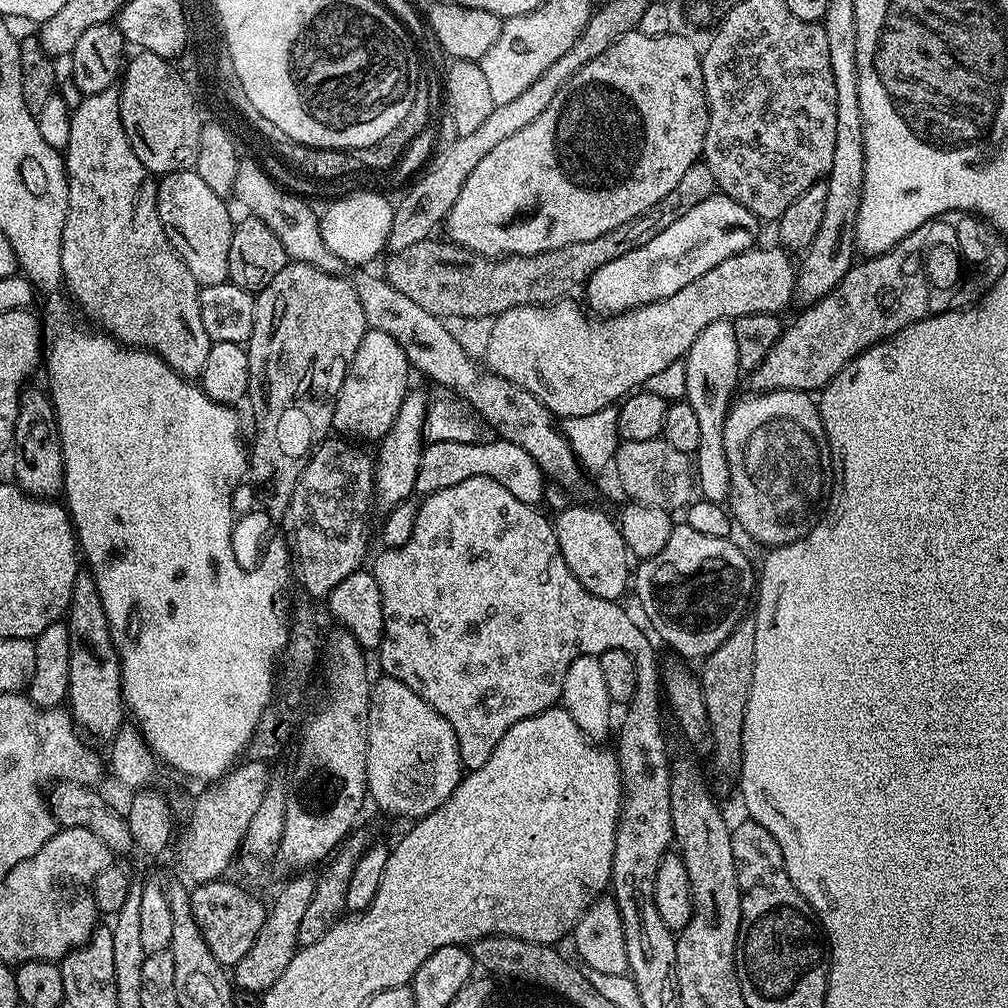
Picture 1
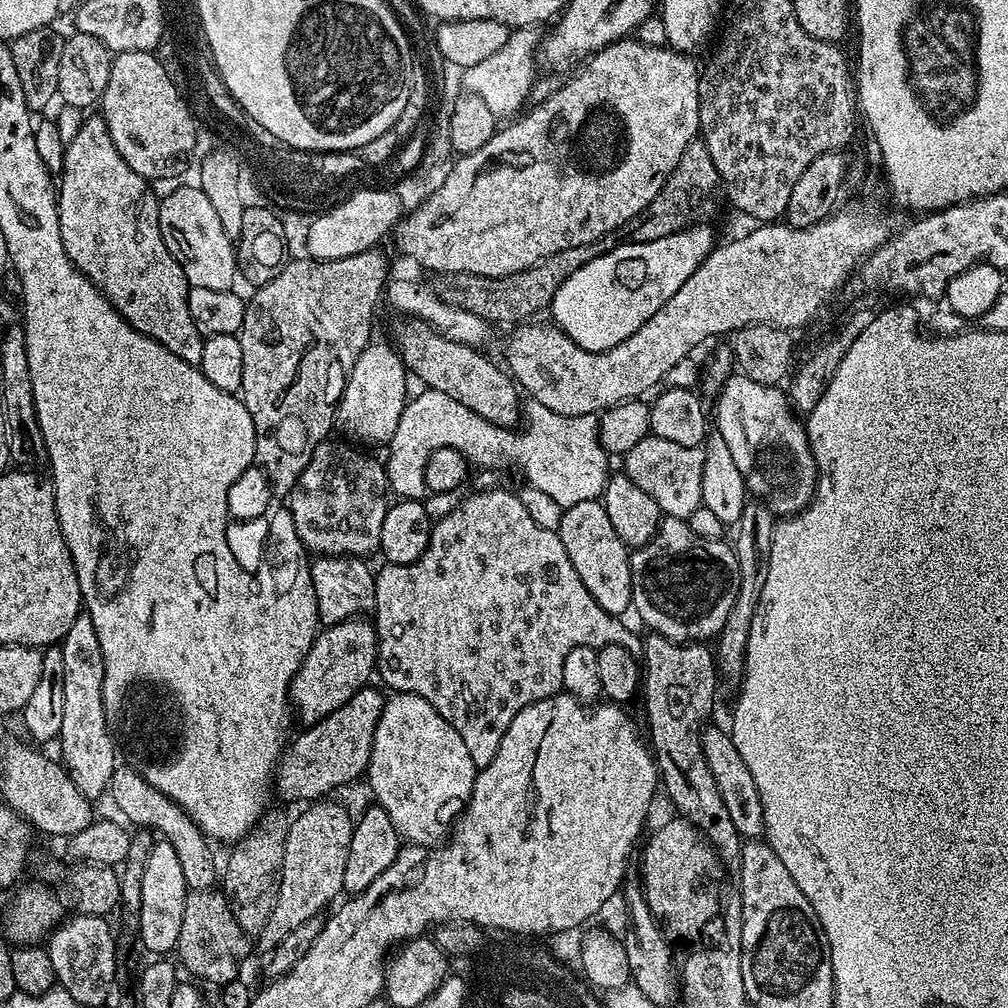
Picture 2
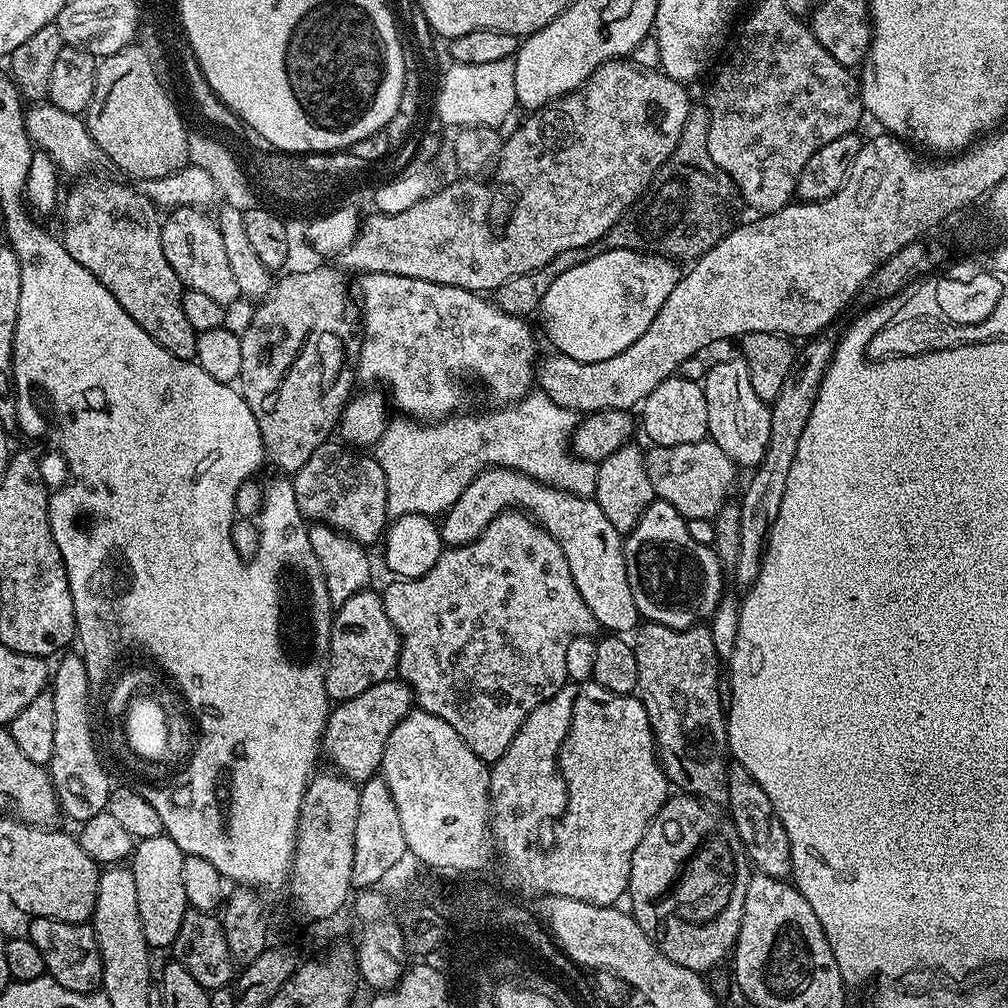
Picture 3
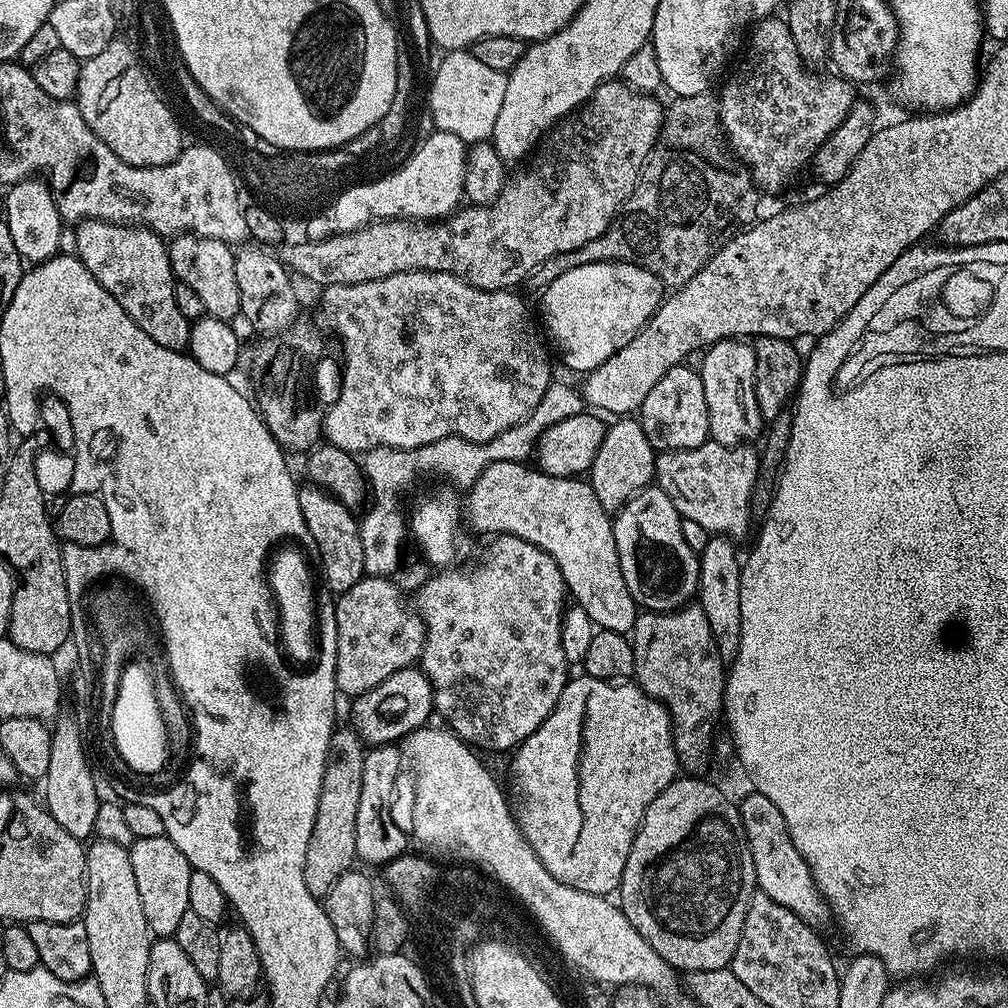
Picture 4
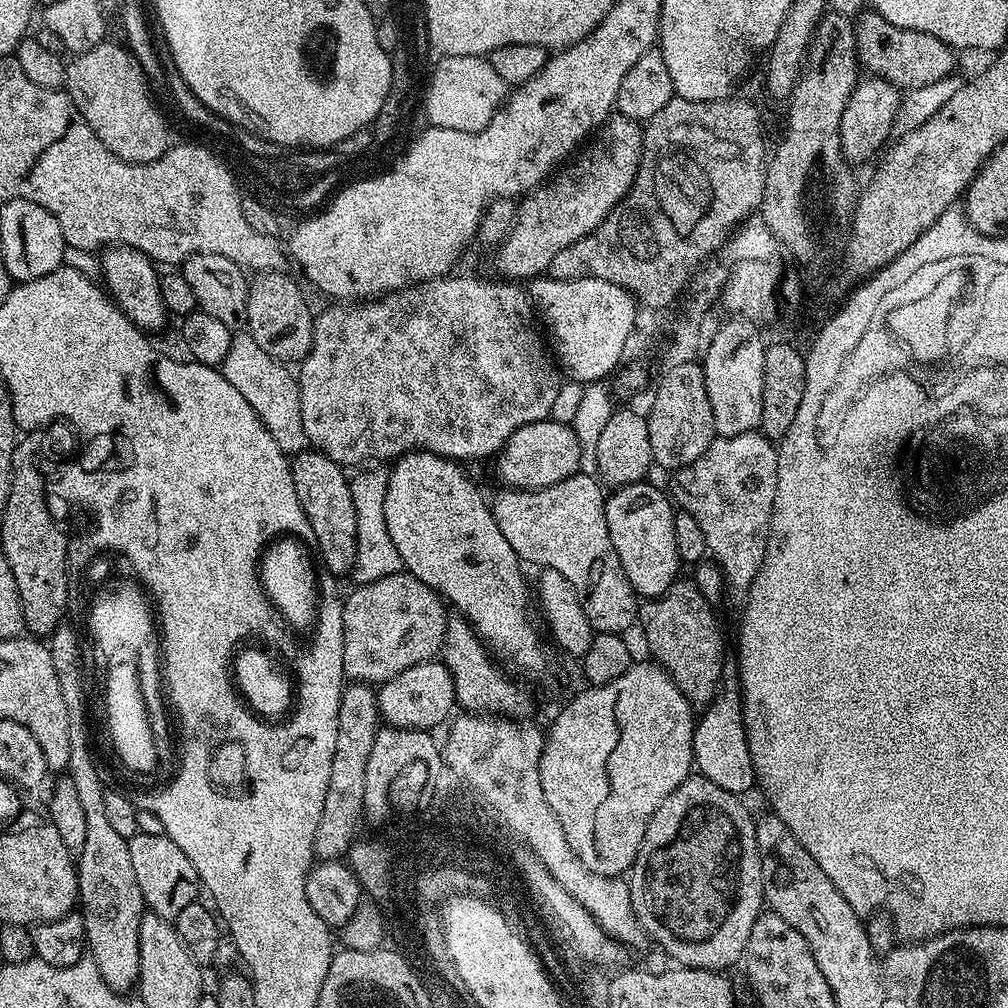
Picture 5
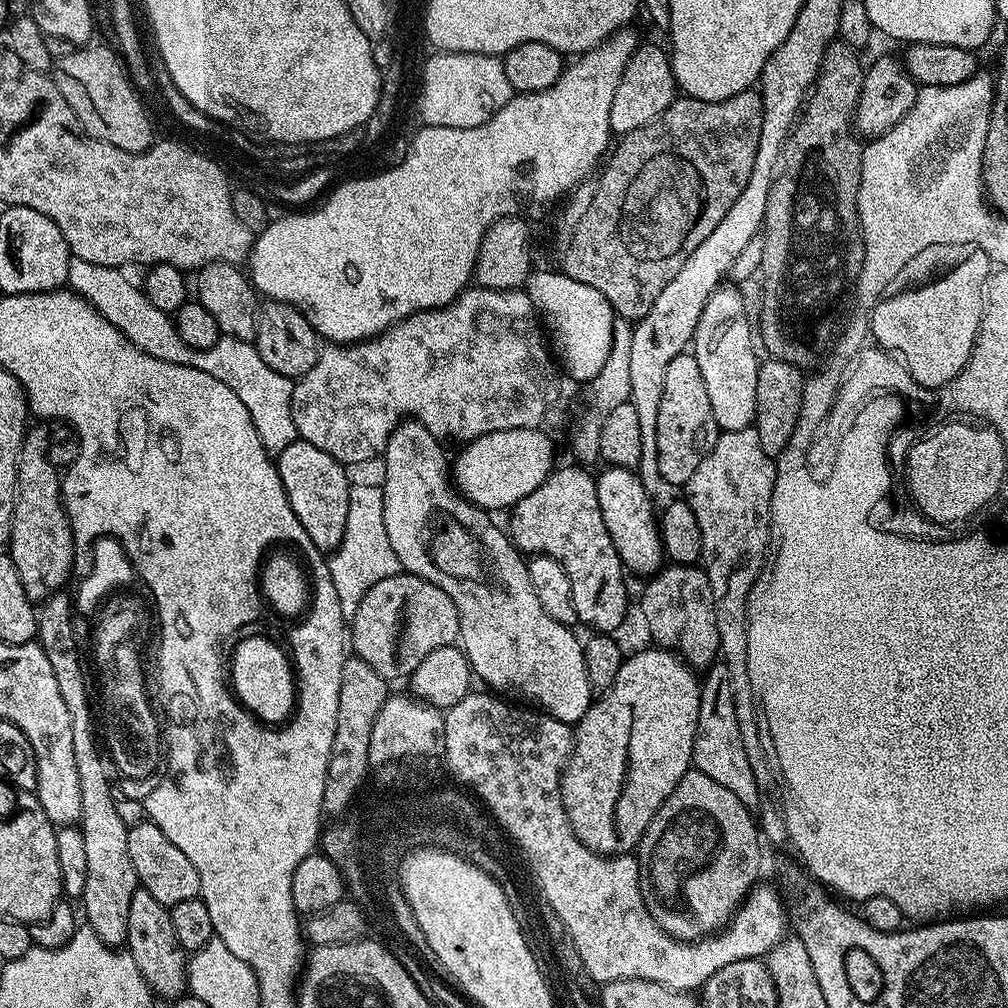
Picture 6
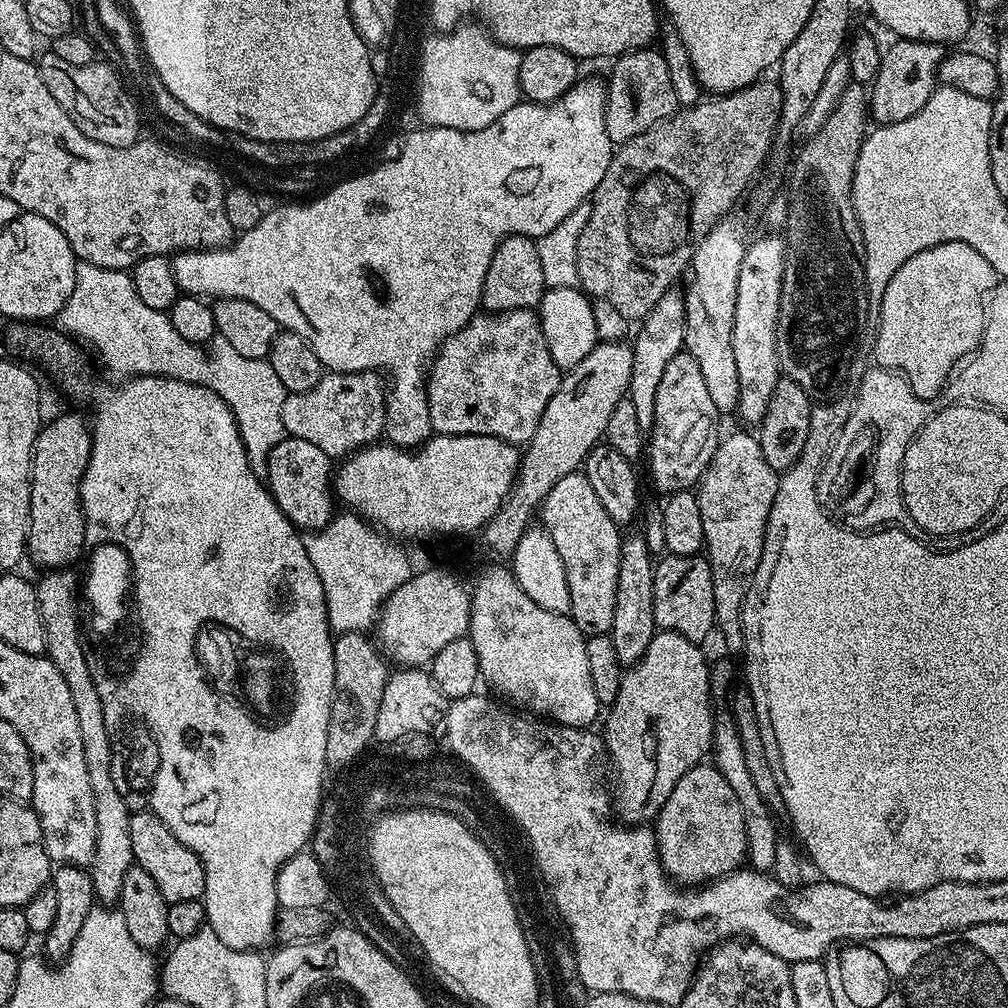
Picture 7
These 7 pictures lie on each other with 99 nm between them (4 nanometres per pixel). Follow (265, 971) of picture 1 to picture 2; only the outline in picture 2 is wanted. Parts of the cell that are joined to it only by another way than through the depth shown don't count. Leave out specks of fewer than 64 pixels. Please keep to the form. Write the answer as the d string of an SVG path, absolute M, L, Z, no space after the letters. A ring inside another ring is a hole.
M321 798L309 803L300 817L293 819L285 834L285 857L282 859L281 885L278 886L277 901L266 922L258 943L264 950L271 950L294 926L310 922L310 918L321 915L324 907L344 892L342 878L346 874L346 857L350 854L353 813L348 813L332 798Z

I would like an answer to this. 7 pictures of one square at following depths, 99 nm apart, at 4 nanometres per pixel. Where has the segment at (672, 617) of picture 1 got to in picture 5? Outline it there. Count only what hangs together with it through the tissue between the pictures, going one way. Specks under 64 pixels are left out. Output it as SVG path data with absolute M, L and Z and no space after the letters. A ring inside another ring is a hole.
M648 483L617 488L604 501L606 526L610 526L610 542L614 542L622 570L626 570L630 586L640 598L655 598L663 594L676 583L682 569L678 546L674 546L676 512L673 501L665 489L663 492Z

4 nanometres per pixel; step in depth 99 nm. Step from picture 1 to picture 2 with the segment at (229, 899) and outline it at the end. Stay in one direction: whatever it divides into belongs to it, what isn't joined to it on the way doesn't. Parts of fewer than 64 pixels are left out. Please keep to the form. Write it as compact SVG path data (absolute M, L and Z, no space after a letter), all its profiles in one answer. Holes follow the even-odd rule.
M198 889L189 891L182 913L182 931L178 934L175 959L188 972L197 972L208 984L223 986L237 979L236 967L248 956L249 937L231 914L223 891Z

